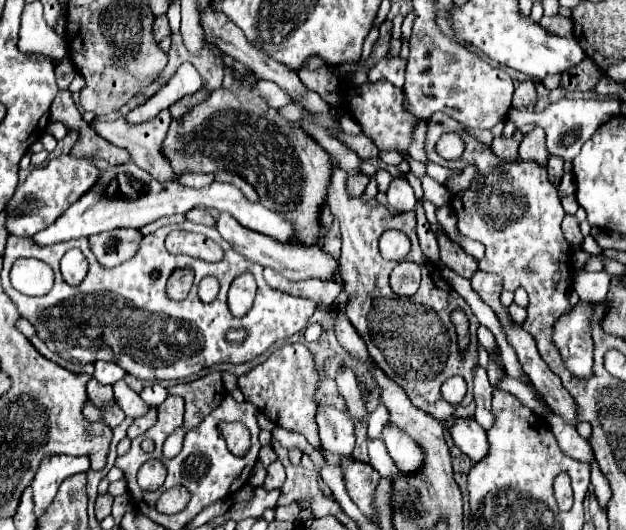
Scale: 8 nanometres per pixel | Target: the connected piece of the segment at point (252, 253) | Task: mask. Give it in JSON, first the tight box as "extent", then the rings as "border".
{"extent":[216,212,338,280],"border":[[[220,212],[218,218],[216,218],[216,230],[220,232],[220,236],[238,252],[242,254],[244,258],[260,264],[260,266],[268,266],[268,268],[274,268],[276,272],[280,272],[284,278],[288,280],[306,280],[306,278],[330,278],[334,276],[334,272],[338,270],[338,262],[326,254],[322,248],[318,246],[302,246],[302,244],[282,244],[274,238],[268,238],[264,234],[258,234],[254,230],[248,230],[244,228],[240,222],[236,222],[234,216],[226,214],[226,212]]]}

